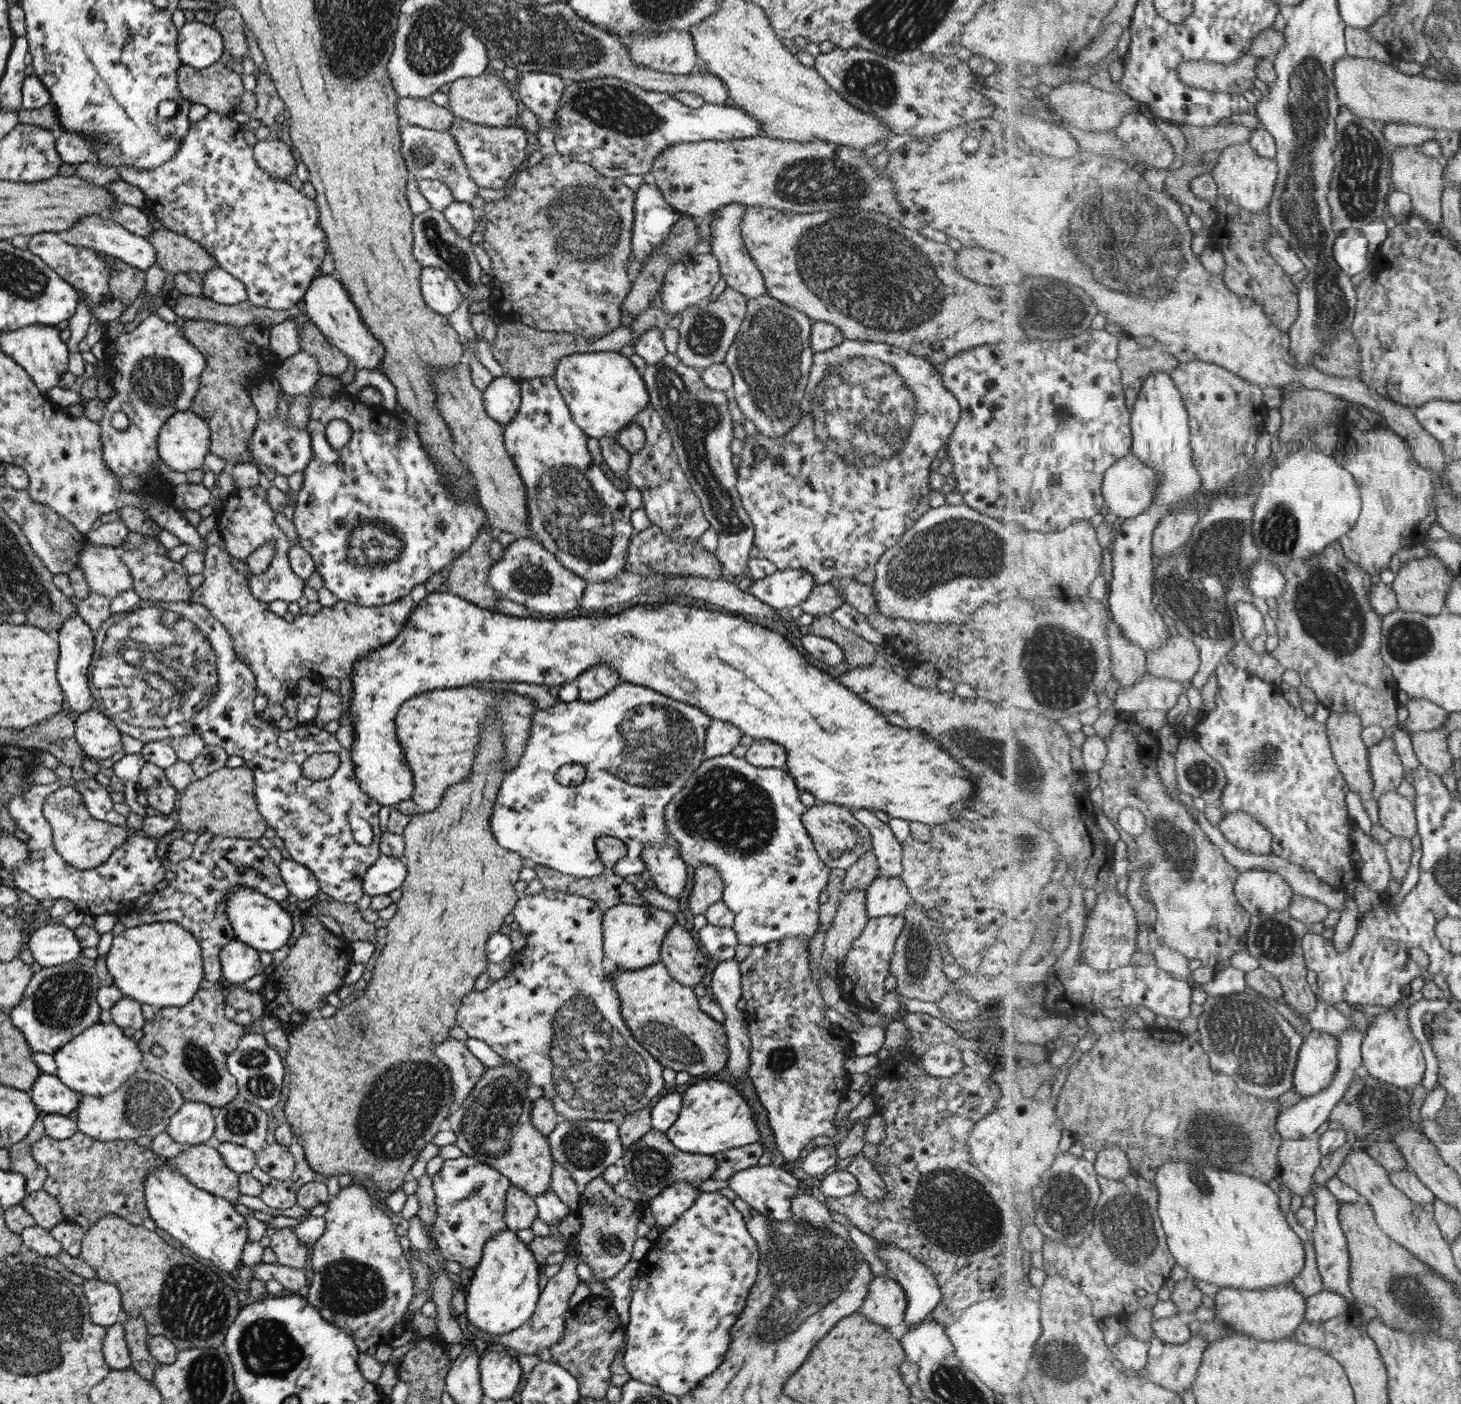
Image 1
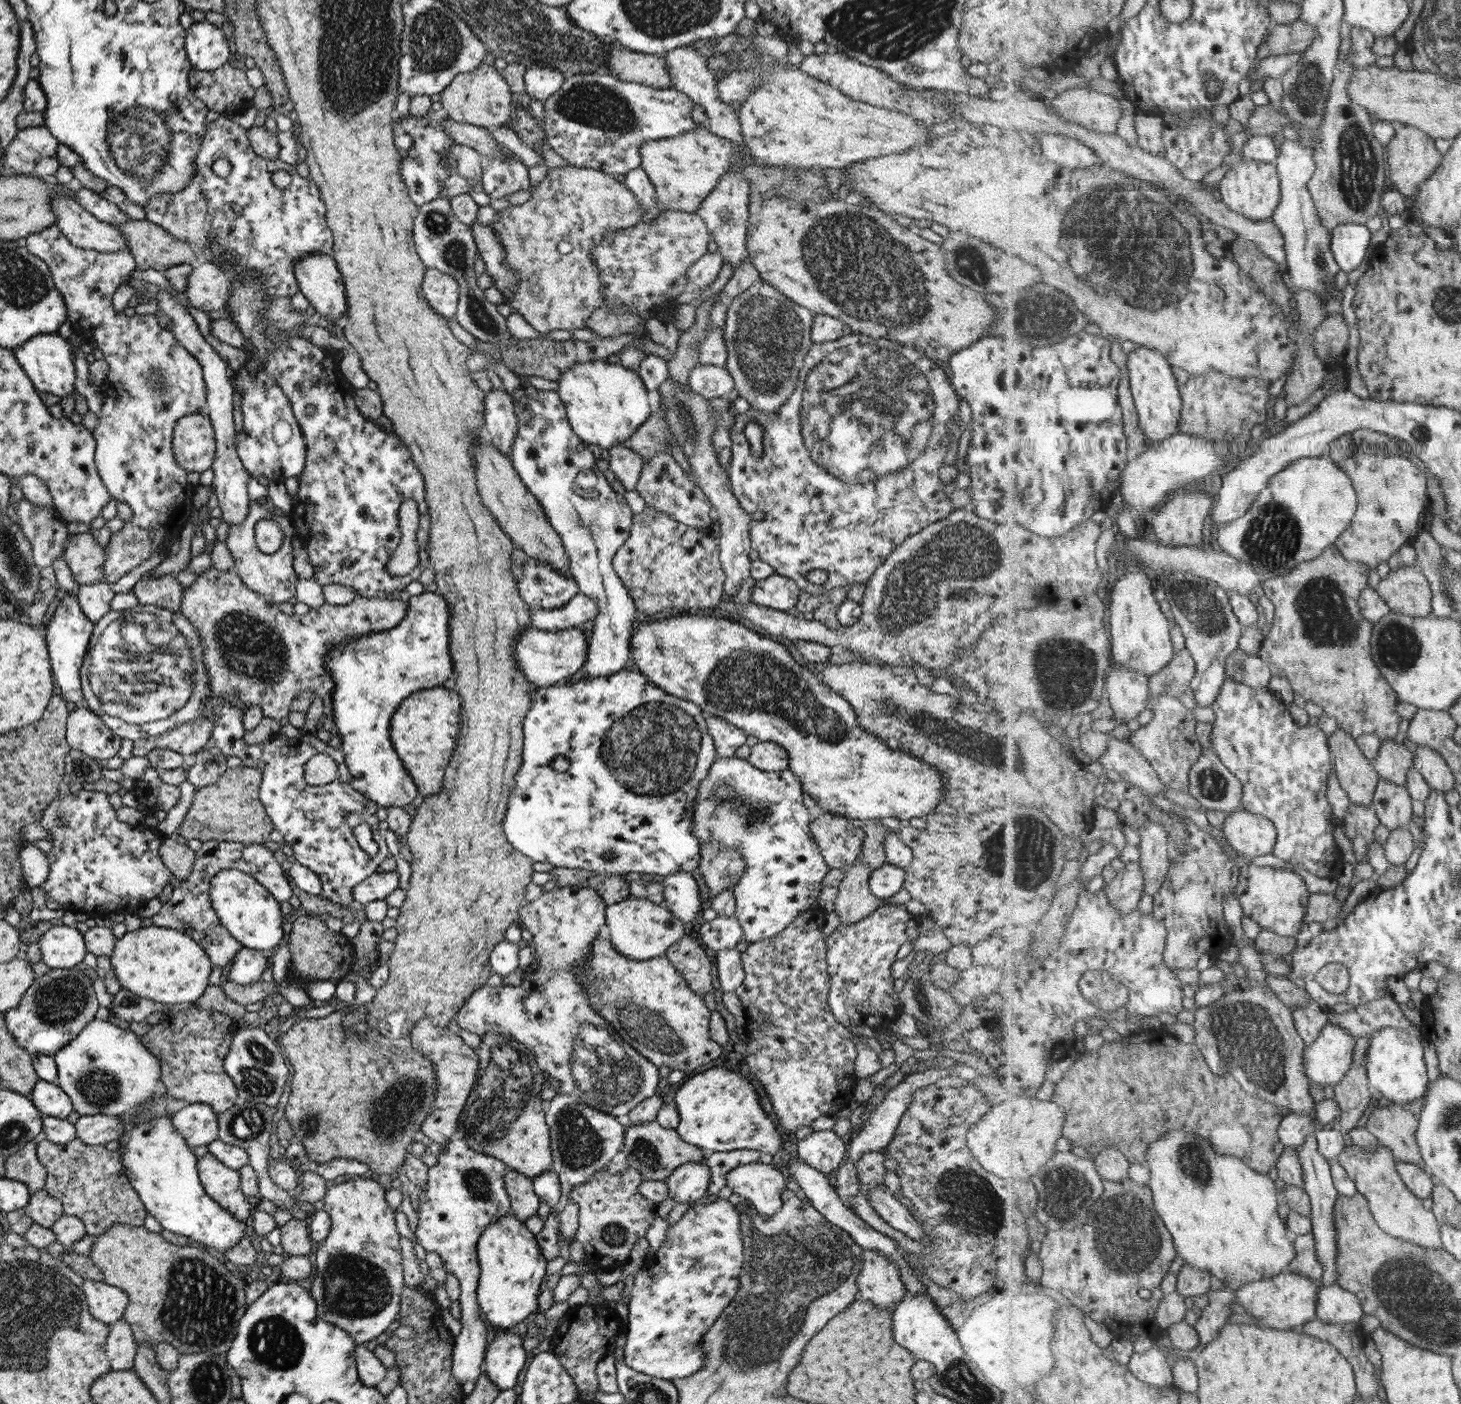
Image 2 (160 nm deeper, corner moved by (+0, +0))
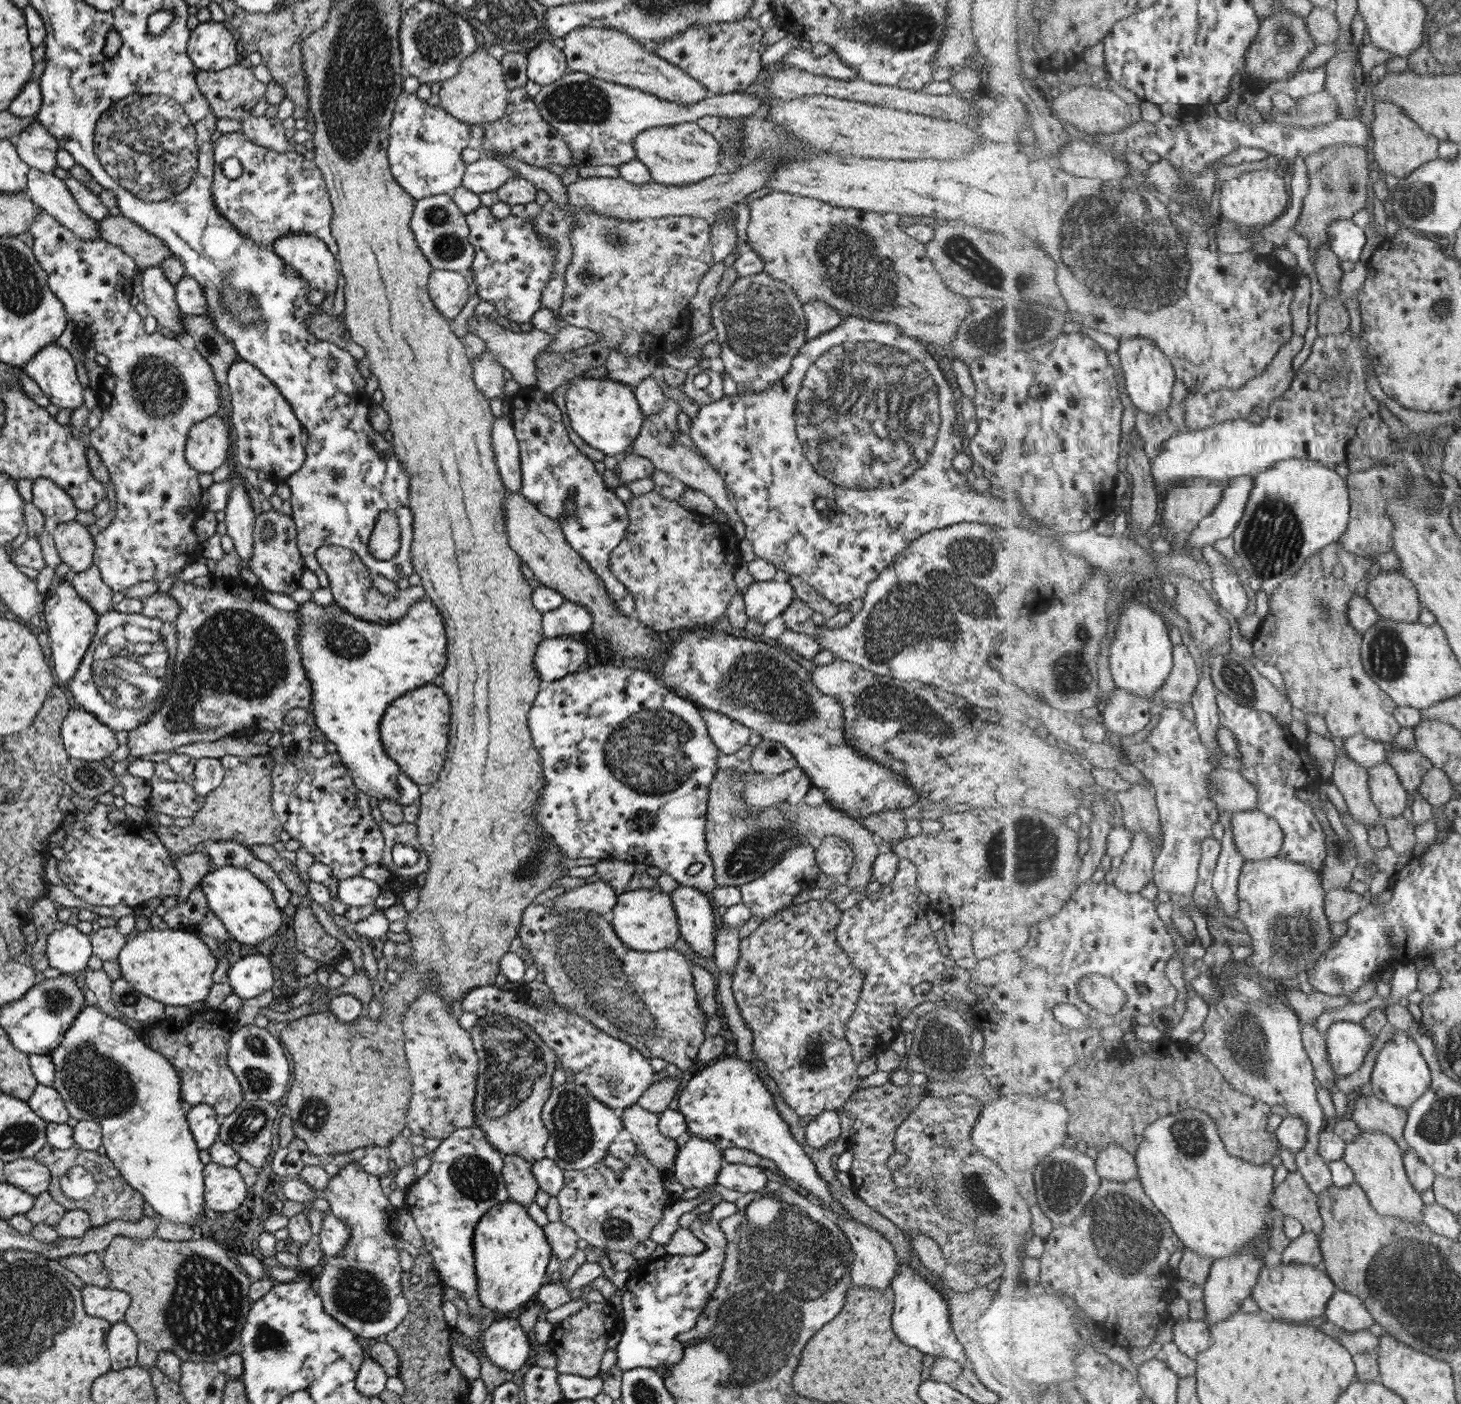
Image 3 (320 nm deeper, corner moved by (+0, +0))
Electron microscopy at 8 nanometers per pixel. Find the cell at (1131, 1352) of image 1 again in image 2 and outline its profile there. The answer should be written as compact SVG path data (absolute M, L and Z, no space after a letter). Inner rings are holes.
M1151 1348L1147 1352L1133 1352L1128 1362L1128 1369L1147 1384L1159 1388L1174 1388L1173 1363L1159 1348Z

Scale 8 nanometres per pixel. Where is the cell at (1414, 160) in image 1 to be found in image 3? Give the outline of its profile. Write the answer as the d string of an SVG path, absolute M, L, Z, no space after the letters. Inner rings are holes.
M1376 101L1374 119L1371 122L1373 159L1382 173L1390 173L1397 179L1407 178L1433 160L1439 159L1440 138L1433 136L1419 126L1398 104L1393 101Z

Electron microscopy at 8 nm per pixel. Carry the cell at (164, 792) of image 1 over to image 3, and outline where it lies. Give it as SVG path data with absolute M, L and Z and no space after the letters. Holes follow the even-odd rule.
M153 775L144 784L150 791L149 804L172 819L192 818L204 801L204 797L197 796L189 782L182 779L164 781Z

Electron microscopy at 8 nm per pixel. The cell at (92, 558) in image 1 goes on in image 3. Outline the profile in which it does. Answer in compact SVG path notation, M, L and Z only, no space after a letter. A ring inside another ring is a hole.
M79 522L57 523L50 535L59 559L71 567L70 572L81 572L93 564L92 536Z

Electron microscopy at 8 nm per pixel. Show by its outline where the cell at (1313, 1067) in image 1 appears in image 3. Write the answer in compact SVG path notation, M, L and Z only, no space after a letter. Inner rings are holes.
M1337 1021L1325 1033L1327 1051L1339 1077L1357 1072L1377 1040L1362 1022Z

